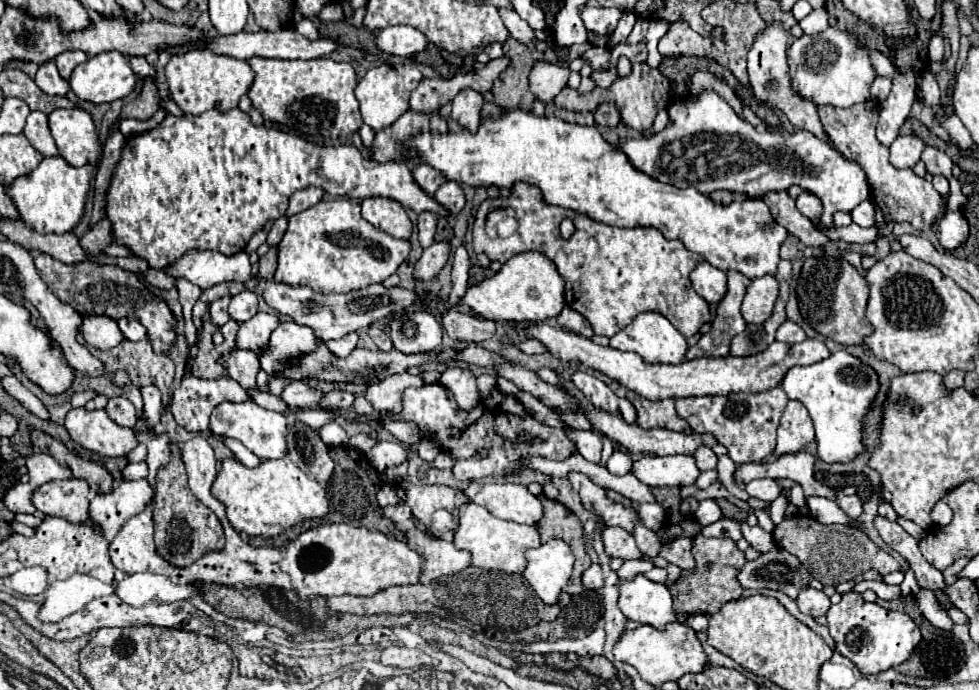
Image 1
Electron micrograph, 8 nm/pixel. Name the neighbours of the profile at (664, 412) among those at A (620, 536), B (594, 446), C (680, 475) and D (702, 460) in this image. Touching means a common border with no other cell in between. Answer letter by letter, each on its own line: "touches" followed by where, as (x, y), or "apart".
A: apart
B: apart
C: apart
D: apart

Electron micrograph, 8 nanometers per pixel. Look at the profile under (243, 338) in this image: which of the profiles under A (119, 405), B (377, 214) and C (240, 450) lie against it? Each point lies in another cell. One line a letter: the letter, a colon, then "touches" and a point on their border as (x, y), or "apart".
A: apart
B: apart
C: apart

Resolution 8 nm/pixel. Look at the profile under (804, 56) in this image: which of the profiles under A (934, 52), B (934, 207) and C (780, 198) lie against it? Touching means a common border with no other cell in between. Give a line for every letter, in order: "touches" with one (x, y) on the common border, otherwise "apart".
A: apart
B: touches (843, 107)
C: apart

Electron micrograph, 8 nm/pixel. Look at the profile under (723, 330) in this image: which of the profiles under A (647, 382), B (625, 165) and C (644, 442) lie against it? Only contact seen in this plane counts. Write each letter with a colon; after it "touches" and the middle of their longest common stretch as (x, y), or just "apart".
A: touches (706, 356)
B: touches (740, 272)
C: apart

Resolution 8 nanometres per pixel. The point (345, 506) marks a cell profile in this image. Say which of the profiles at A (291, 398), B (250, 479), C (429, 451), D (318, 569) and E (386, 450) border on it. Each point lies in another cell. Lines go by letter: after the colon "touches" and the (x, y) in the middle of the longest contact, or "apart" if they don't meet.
A: apart
B: touches (326, 493)
C: apart
D: touches (356, 526)
E: touches (371, 464)

